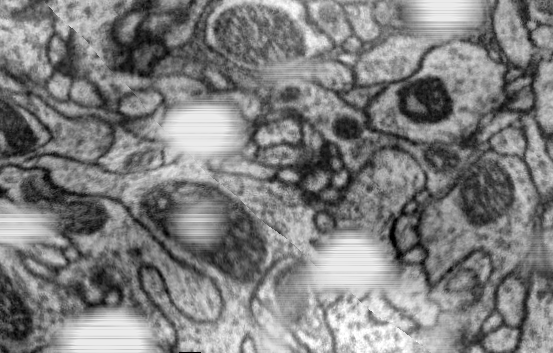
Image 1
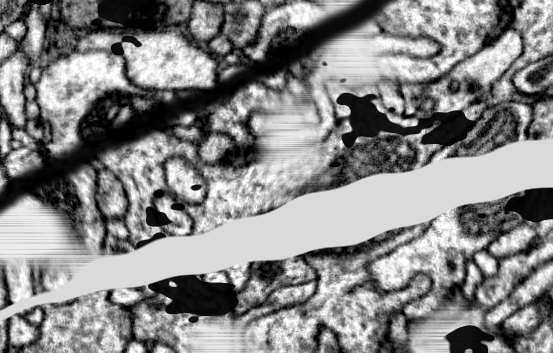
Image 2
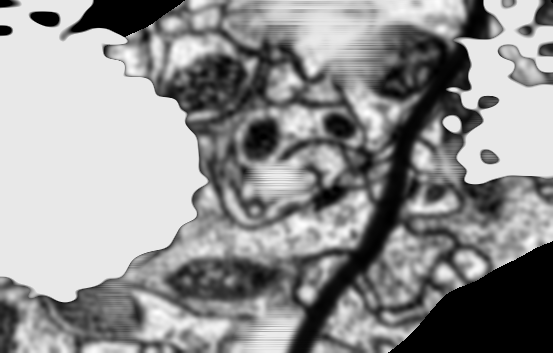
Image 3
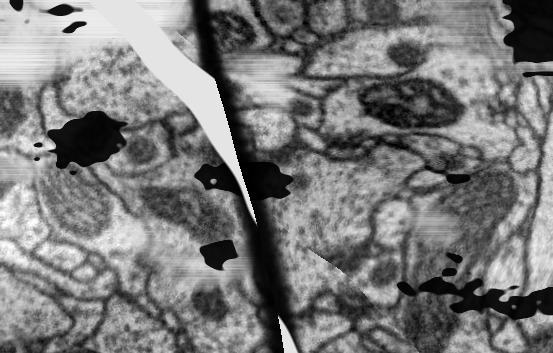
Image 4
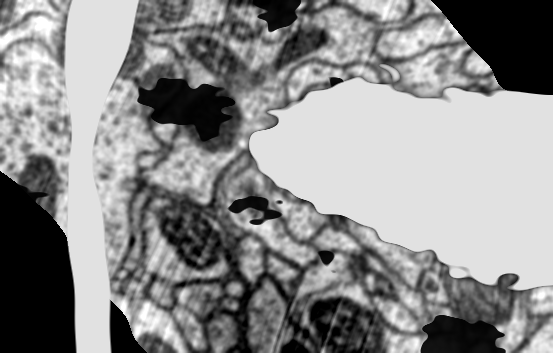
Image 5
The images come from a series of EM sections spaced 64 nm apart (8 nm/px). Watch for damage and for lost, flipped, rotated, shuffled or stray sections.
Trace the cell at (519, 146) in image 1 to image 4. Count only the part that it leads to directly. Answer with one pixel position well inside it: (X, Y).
(525, 159)

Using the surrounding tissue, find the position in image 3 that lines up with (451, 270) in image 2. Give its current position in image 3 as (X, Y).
(195, 349)

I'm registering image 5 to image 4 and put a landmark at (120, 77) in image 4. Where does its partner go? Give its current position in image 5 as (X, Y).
(58, 116)

